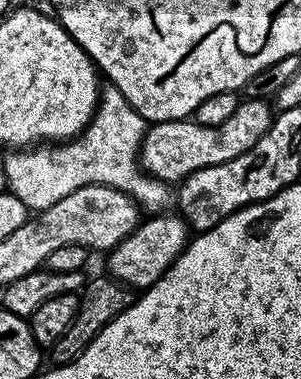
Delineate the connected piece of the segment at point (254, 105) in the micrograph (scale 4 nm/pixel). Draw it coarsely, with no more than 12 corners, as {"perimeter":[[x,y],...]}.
{"perimeter":[[266,99],[238,101],[218,126],[150,125],[141,169],[163,183],[255,148]]}

